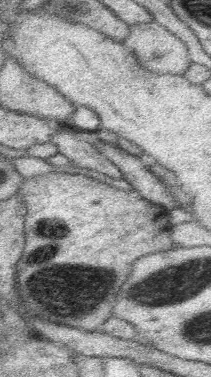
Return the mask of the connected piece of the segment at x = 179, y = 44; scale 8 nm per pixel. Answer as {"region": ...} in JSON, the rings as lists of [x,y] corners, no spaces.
{"region":[[[158,22],[132,24],[129,29],[124,44],[136,54],[142,68],[182,76],[192,63],[187,44]]]}

